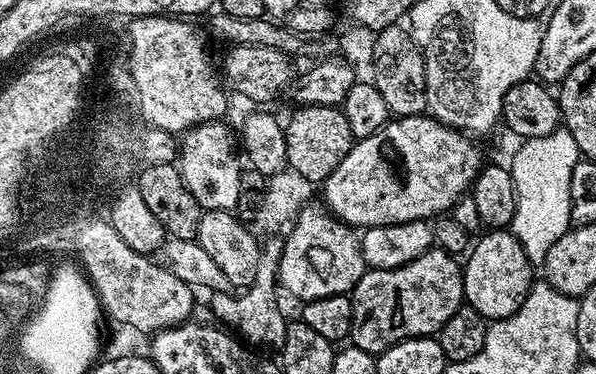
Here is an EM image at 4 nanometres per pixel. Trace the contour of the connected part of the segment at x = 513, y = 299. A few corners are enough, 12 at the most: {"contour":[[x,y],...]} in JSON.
{"contour":[[509,228],[483,232],[462,295],[491,322],[511,317],[535,266]]}

